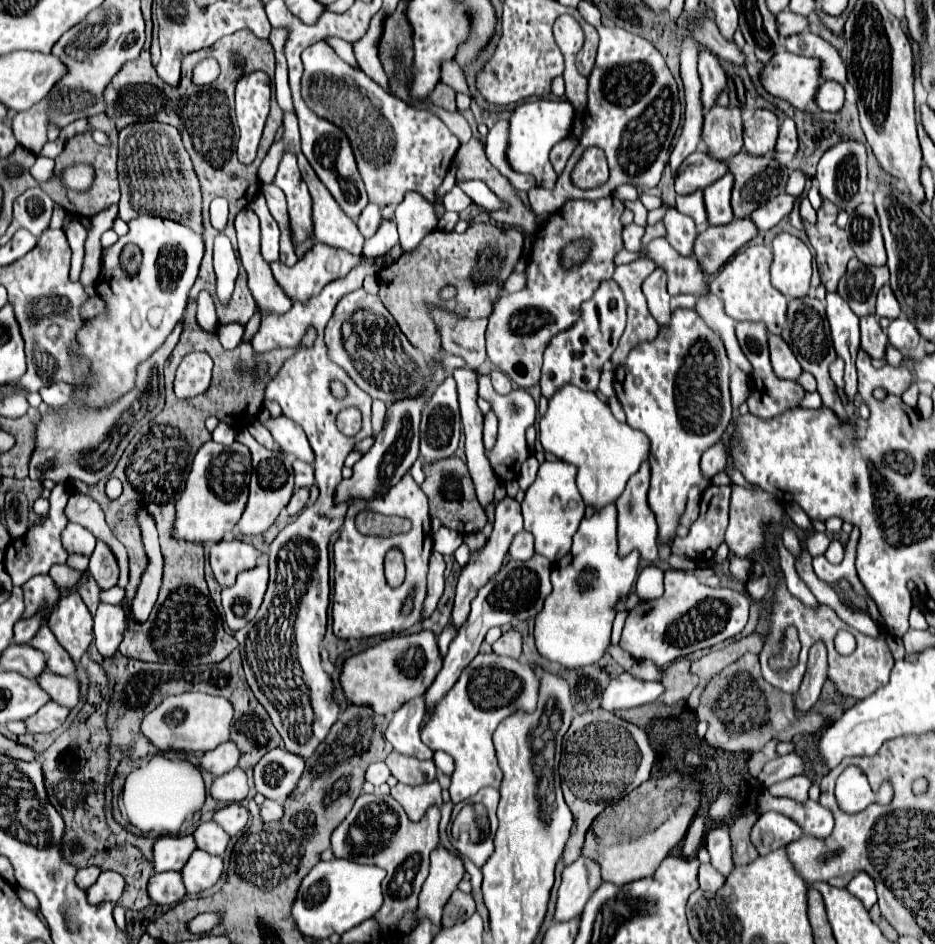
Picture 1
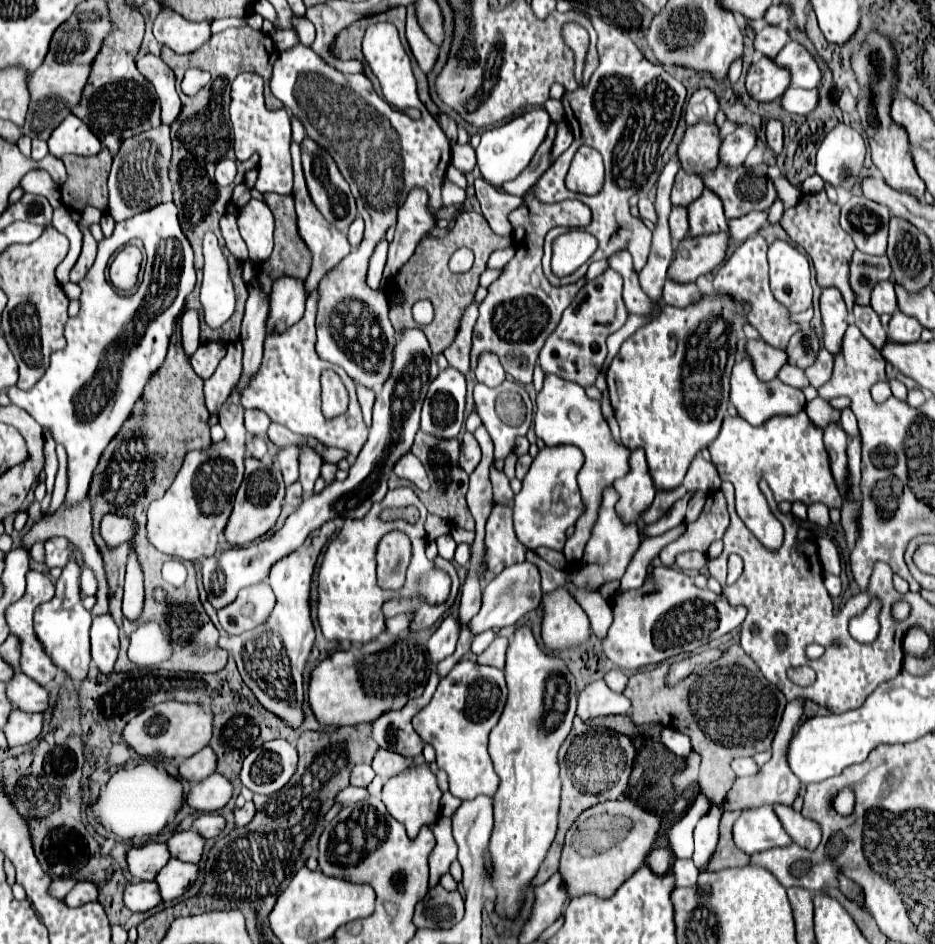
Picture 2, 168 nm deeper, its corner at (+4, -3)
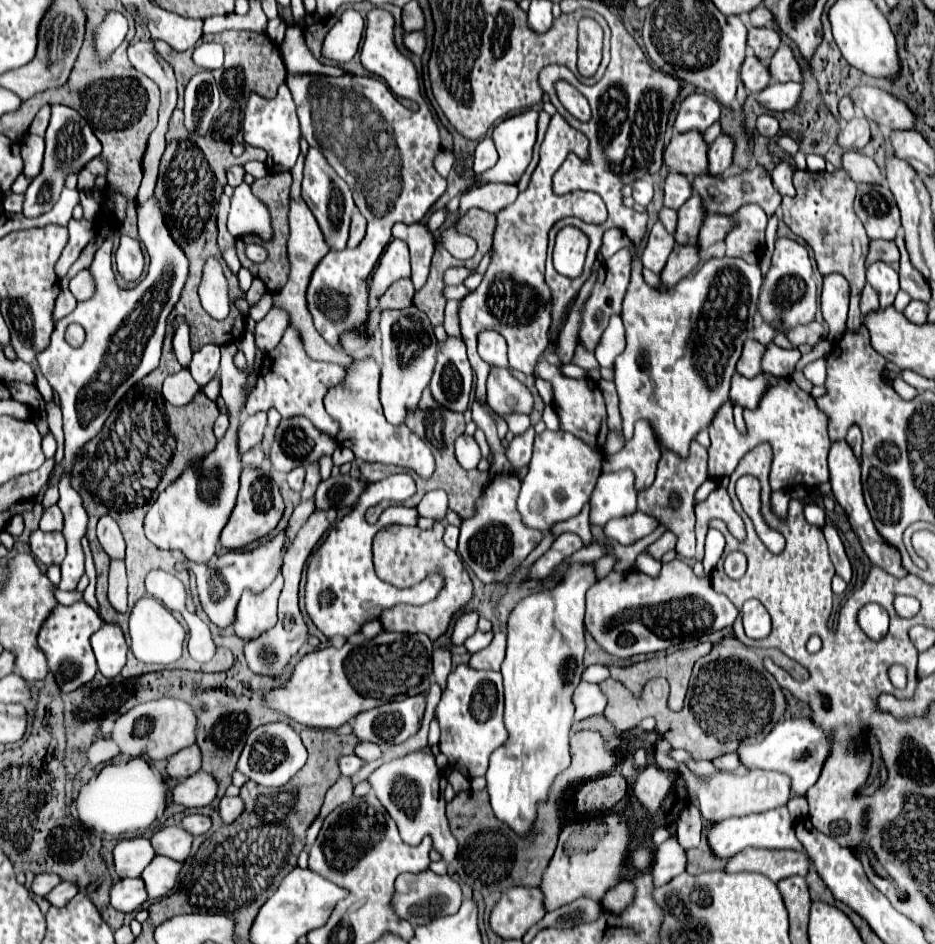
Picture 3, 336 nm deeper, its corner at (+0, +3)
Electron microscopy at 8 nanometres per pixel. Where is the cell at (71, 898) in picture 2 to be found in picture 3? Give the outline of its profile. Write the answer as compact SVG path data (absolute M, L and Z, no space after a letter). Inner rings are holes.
M62 881L62 883L58 883L58 887L54 887L54 891L50 891L50 895L44 895L44 899L46 899L50 905L64 907L76 893L78 893L76 885Z

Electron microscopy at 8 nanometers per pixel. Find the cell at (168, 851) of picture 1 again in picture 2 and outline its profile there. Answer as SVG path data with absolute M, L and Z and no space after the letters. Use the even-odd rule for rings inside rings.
M146 843L128 851L128 867L134 879L154 881L158 871L170 861L170 851L166 843Z

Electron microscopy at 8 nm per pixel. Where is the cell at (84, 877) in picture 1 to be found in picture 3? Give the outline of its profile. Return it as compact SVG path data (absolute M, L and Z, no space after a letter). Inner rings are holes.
M40 873L34 877L32 885L30 885L30 891L36 893L36 895L46 895L54 885L60 883L60 877L58 875L50 875L50 873Z

